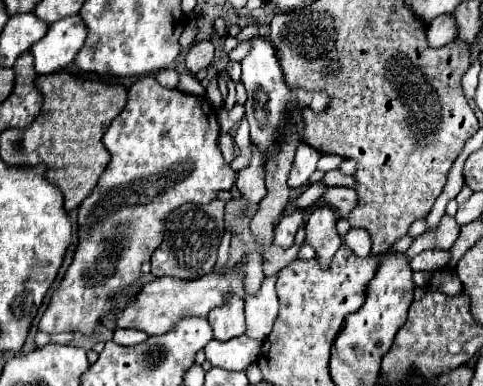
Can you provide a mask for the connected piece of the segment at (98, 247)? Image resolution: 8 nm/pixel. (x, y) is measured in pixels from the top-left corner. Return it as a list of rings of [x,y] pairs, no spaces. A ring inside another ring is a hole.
[[[153,74],[139,78],[129,88],[129,100],[123,112],[111,122],[103,136],[103,144],[111,154],[111,162],[99,178],[93,192],[79,206],[79,246],[65,278],[55,290],[47,312],[39,322],[39,330],[81,332],[93,336],[97,322],[113,310],[117,294],[139,282],[141,264],[147,262],[153,250],[163,242],[165,220],[181,204],[209,204],[219,192],[231,190],[237,174],[223,160],[219,150],[219,122],[217,110],[205,98],[185,94],[177,88],[163,88]]]

